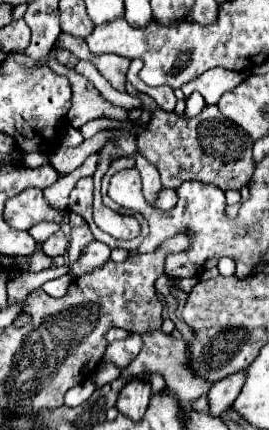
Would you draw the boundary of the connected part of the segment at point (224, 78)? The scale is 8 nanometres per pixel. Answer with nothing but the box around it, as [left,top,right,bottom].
[181,70,250,104]

